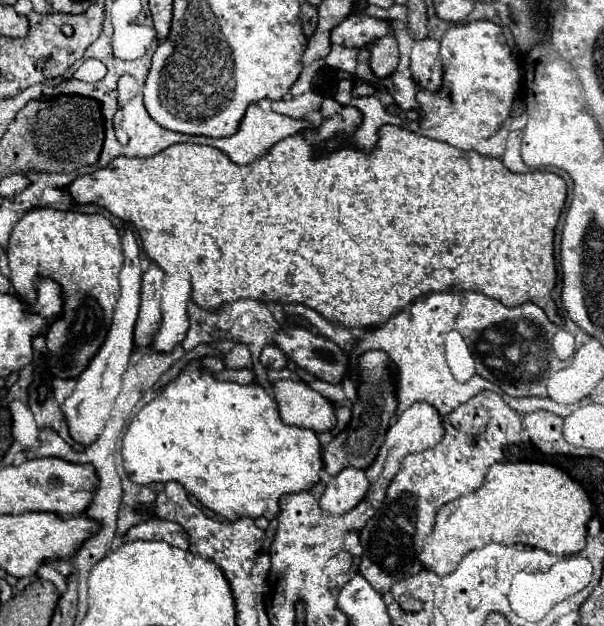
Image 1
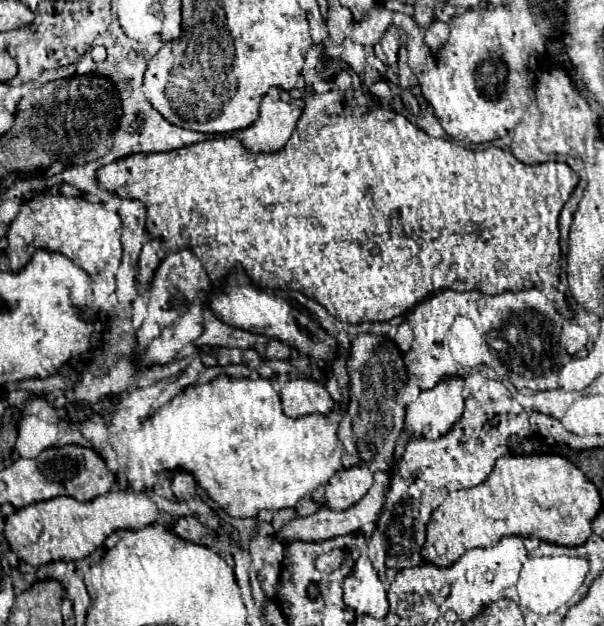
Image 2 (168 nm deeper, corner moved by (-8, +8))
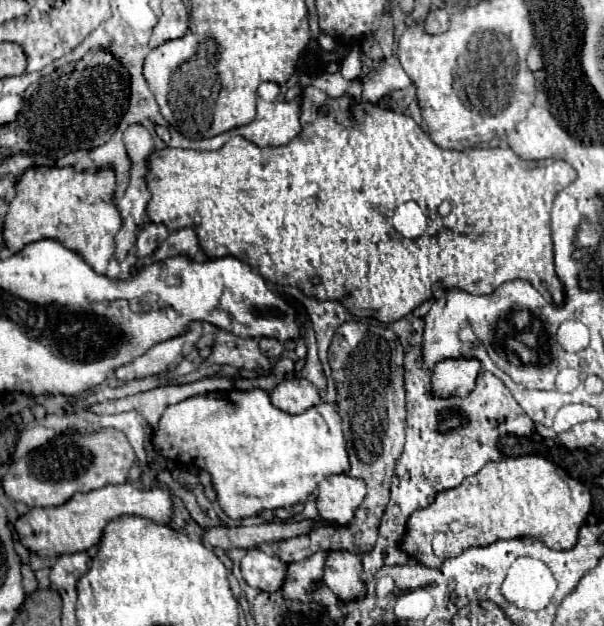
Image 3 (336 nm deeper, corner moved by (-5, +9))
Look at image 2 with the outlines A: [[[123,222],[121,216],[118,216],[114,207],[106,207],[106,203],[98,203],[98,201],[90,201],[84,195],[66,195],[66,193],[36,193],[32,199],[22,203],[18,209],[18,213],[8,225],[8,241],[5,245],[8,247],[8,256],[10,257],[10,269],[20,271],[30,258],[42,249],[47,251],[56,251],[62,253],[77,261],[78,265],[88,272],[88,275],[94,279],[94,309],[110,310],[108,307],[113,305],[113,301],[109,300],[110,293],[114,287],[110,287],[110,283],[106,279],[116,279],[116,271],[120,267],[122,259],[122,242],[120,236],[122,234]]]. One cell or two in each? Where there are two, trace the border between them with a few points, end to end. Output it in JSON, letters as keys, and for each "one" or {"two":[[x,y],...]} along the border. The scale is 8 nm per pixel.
{"A":"one"}

